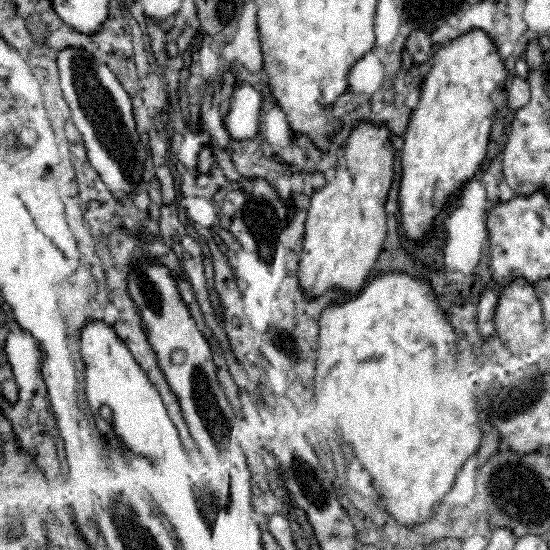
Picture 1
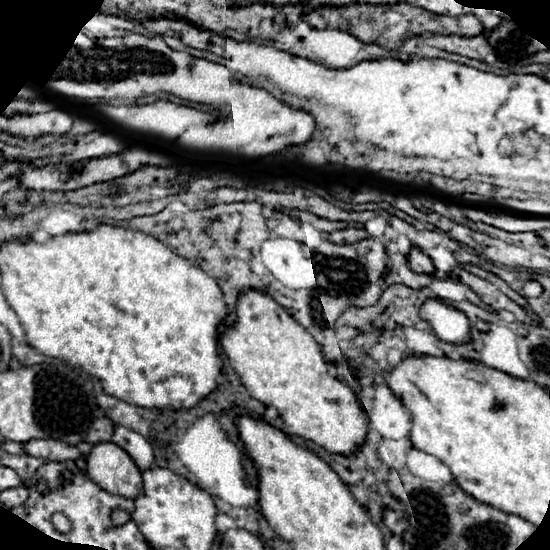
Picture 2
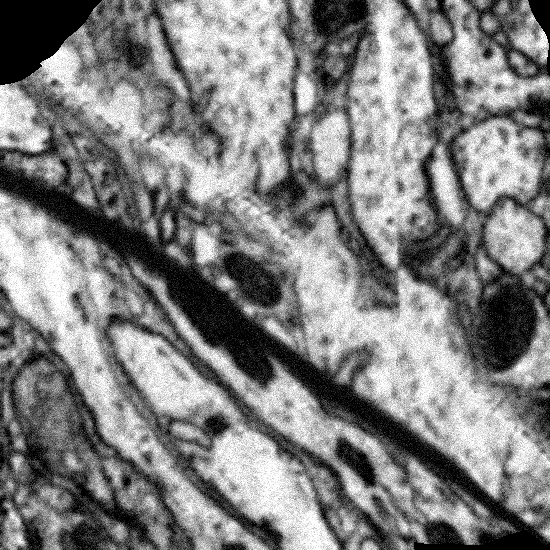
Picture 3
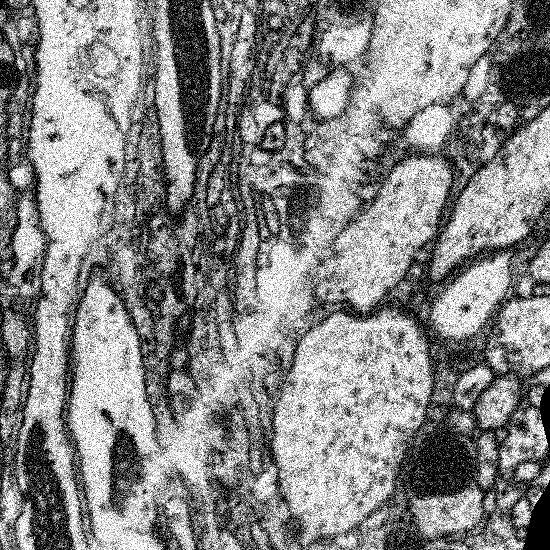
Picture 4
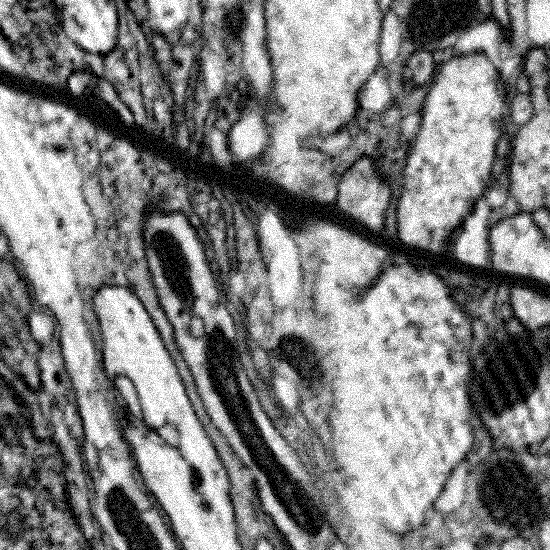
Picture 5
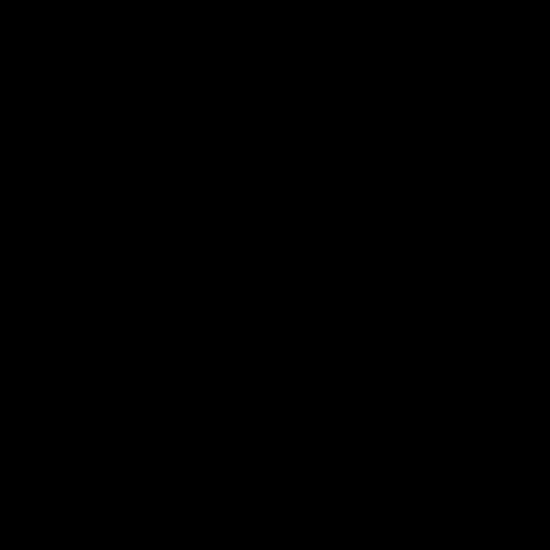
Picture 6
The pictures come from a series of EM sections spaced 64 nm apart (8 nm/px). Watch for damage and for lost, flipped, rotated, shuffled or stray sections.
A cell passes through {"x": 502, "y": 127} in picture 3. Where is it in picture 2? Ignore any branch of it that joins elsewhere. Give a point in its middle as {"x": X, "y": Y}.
{"x": 176, "y": 516}

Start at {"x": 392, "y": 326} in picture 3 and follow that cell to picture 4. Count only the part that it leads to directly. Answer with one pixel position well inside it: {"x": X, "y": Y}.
{"x": 359, "y": 391}

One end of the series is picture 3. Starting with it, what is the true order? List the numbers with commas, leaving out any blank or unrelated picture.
3, 5, 1, 2, 4

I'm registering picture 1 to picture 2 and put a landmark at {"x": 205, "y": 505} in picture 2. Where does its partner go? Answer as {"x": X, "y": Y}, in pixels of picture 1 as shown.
{"x": 499, "y": 217}

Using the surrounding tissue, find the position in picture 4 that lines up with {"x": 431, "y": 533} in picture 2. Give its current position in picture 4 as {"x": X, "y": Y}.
{"x": 541, "y": 70}

